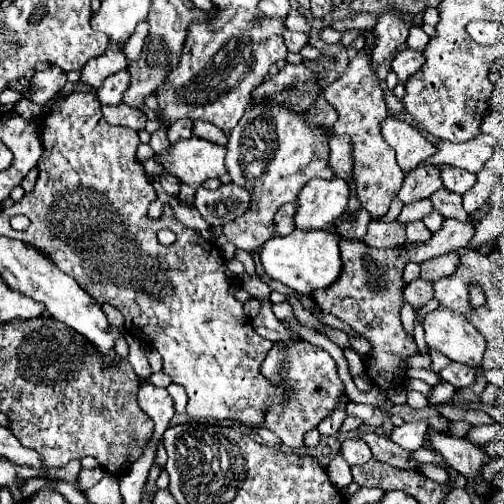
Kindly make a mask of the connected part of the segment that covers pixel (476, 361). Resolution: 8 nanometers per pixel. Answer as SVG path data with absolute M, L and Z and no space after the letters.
M438 308L424 318L426 344L454 362L470 364L472 368L482 366L486 340L484 336L460 314Z

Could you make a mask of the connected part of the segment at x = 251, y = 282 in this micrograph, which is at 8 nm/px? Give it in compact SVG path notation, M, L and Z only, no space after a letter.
M244 274L242 276L242 288L252 296L252 298L256 298L256 300L270 300L270 286L268 284L264 284L262 280L258 280L258 278L250 278L248 274Z

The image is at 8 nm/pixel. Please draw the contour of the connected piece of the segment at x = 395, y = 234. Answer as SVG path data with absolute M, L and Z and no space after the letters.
M372 220L368 224L368 232L364 236L364 242L368 246L374 248L394 248L394 246L402 246L406 244L406 234L404 234L404 226L398 222L380 222L380 220Z

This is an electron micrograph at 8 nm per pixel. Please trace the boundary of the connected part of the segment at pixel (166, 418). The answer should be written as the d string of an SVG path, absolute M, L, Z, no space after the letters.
M142 384L138 390L138 406L154 420L154 434L152 440L160 440L164 430L174 416L174 400L166 392L166 388L156 388L152 384Z

